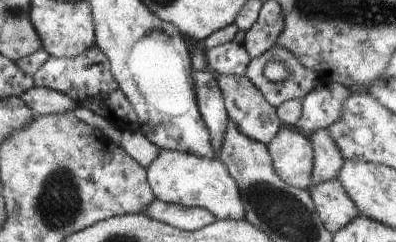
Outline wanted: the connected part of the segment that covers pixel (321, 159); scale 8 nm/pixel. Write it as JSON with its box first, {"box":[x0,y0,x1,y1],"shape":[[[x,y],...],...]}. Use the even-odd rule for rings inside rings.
{"box":[307,128,345,189],"shape":[[[328,128],[318,129],[318,131],[307,133],[310,141],[314,145],[314,170],[313,170],[313,183],[309,189],[312,189],[314,185],[320,185],[320,183],[326,183],[326,181],[336,181],[340,177],[340,171],[344,167],[345,159],[340,151],[340,147],[336,145],[336,141],[332,139]]]}

